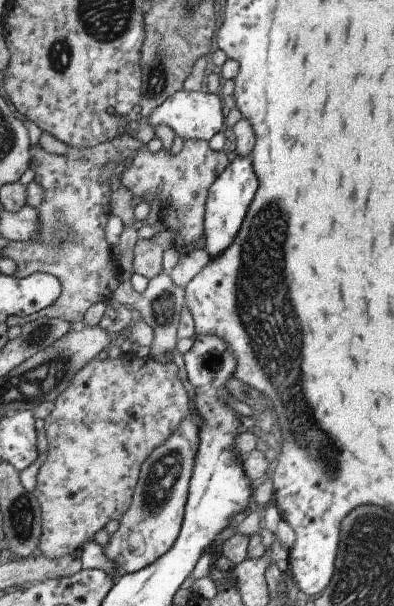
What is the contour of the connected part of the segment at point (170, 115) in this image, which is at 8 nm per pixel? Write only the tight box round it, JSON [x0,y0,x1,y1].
[149,90,226,142]

